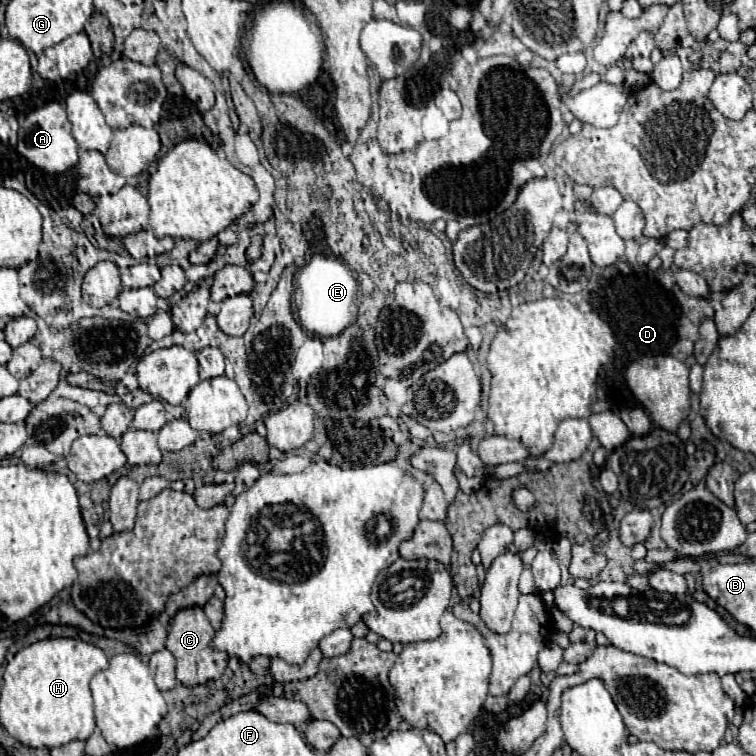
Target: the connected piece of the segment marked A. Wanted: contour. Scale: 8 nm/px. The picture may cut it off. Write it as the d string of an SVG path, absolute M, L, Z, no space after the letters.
M50 101L26 115L18 131L18 153L46 173L64 173L78 163L78 145L70 133L70 121L60 103Z

